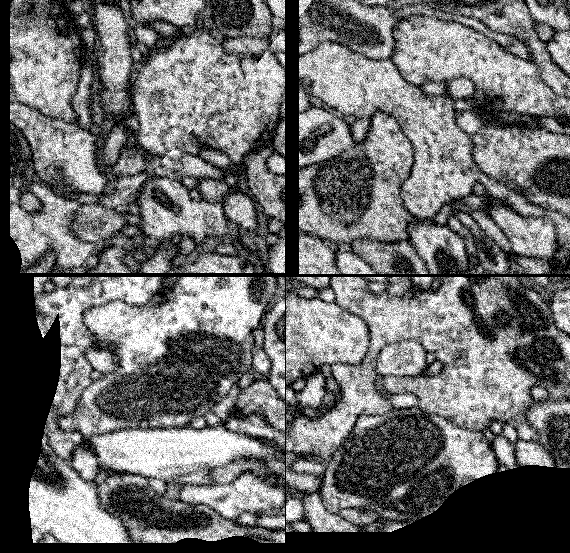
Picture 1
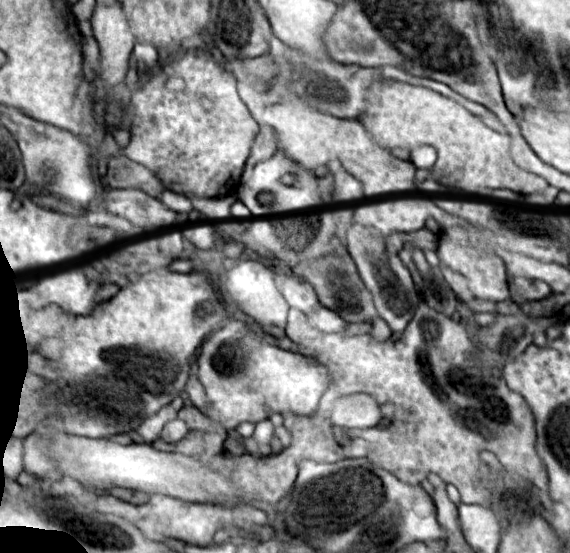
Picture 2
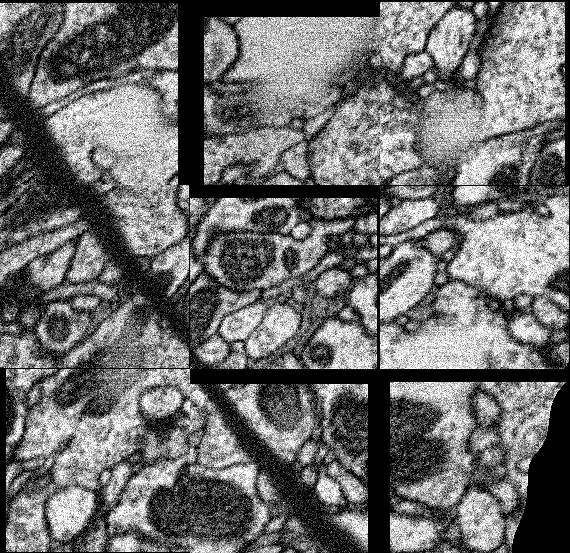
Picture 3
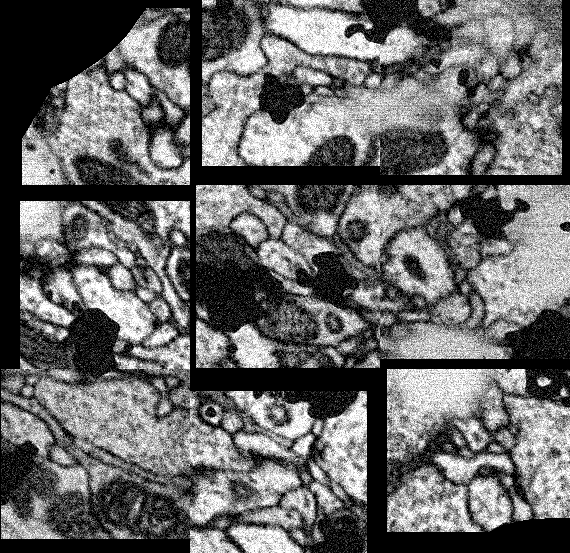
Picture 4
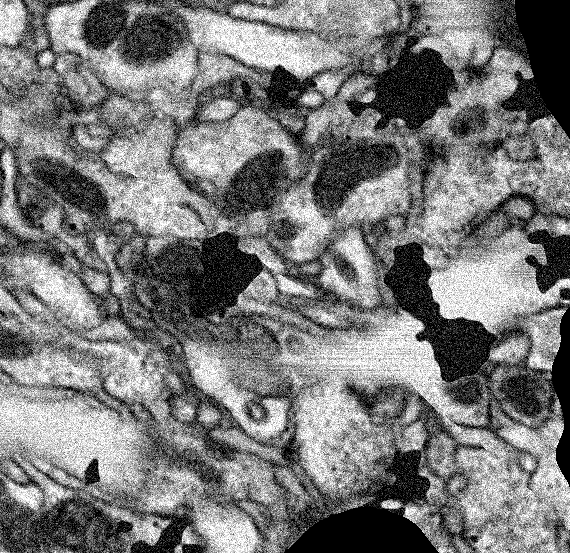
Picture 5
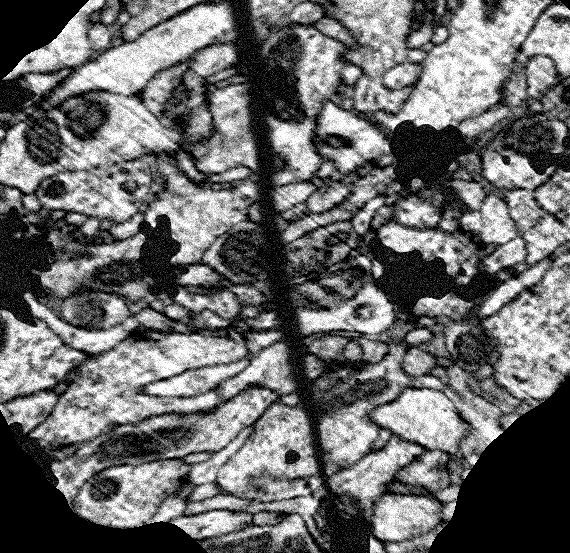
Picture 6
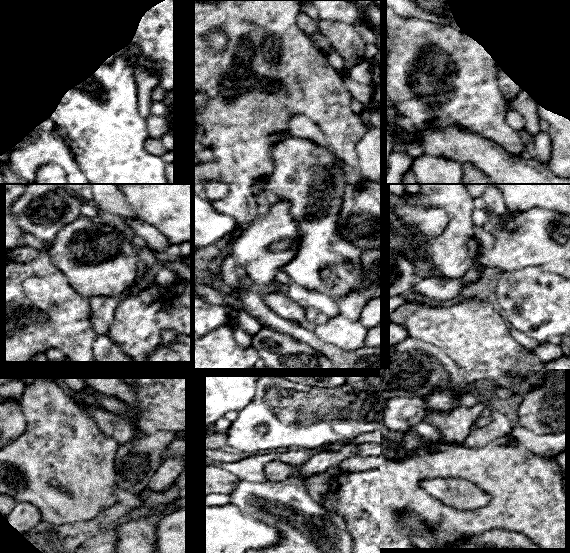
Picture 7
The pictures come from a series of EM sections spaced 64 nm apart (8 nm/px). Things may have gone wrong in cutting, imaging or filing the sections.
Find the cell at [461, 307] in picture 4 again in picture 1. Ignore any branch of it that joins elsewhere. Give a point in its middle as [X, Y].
[92, 222]

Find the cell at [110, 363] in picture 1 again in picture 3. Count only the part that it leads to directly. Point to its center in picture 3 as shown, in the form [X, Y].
[482, 438]

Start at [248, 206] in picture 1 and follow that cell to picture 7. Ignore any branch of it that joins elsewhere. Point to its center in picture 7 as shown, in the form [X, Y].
[282, 305]

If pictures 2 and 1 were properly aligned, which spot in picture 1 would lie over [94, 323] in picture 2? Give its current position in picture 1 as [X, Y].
[158, 313]

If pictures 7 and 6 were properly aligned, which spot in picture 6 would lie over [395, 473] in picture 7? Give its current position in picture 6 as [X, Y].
[263, 360]

